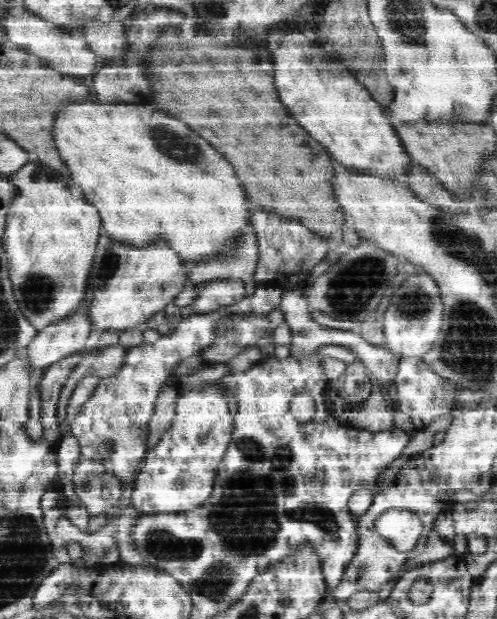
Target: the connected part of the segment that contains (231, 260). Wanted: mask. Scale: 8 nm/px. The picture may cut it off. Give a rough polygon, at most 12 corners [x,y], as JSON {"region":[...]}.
{"region":[[253,229],[235,253],[203,264],[188,264],[185,287],[173,303],[191,305],[200,286],[216,280],[239,279],[247,295],[258,251]]}

